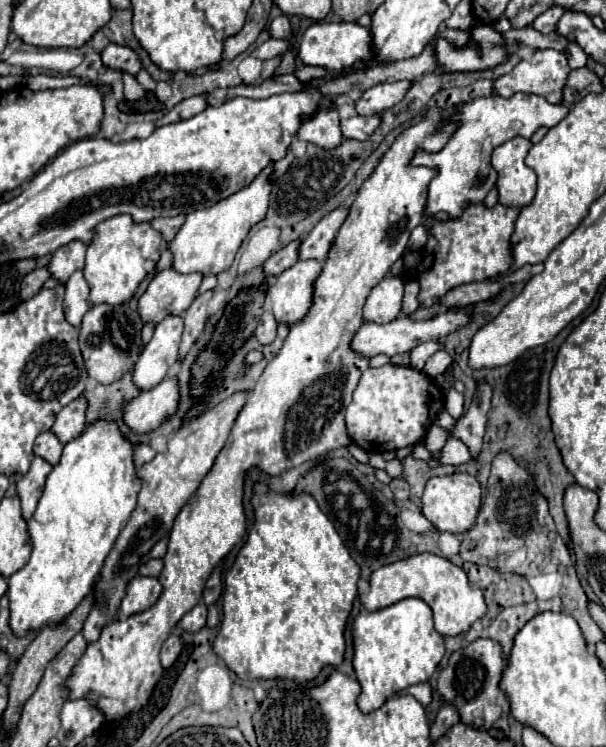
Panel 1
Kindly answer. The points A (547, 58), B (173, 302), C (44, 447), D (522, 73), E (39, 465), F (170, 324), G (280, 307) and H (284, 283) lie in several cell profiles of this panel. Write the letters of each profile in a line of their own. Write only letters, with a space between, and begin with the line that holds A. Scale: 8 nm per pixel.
A D
B
C
E
F
G H

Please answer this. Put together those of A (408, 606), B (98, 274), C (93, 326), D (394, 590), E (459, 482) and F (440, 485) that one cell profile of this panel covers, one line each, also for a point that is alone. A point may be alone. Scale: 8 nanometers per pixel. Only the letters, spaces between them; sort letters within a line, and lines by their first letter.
A
B
C
D
E F

